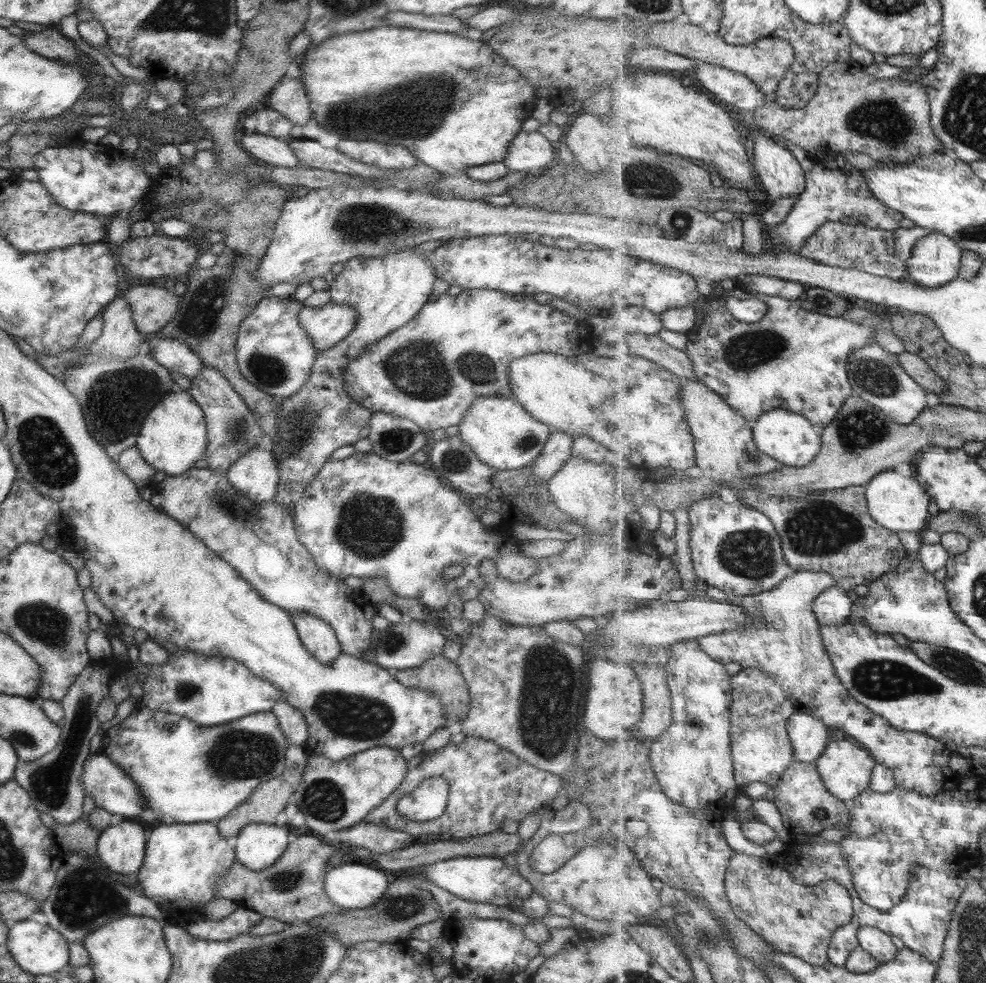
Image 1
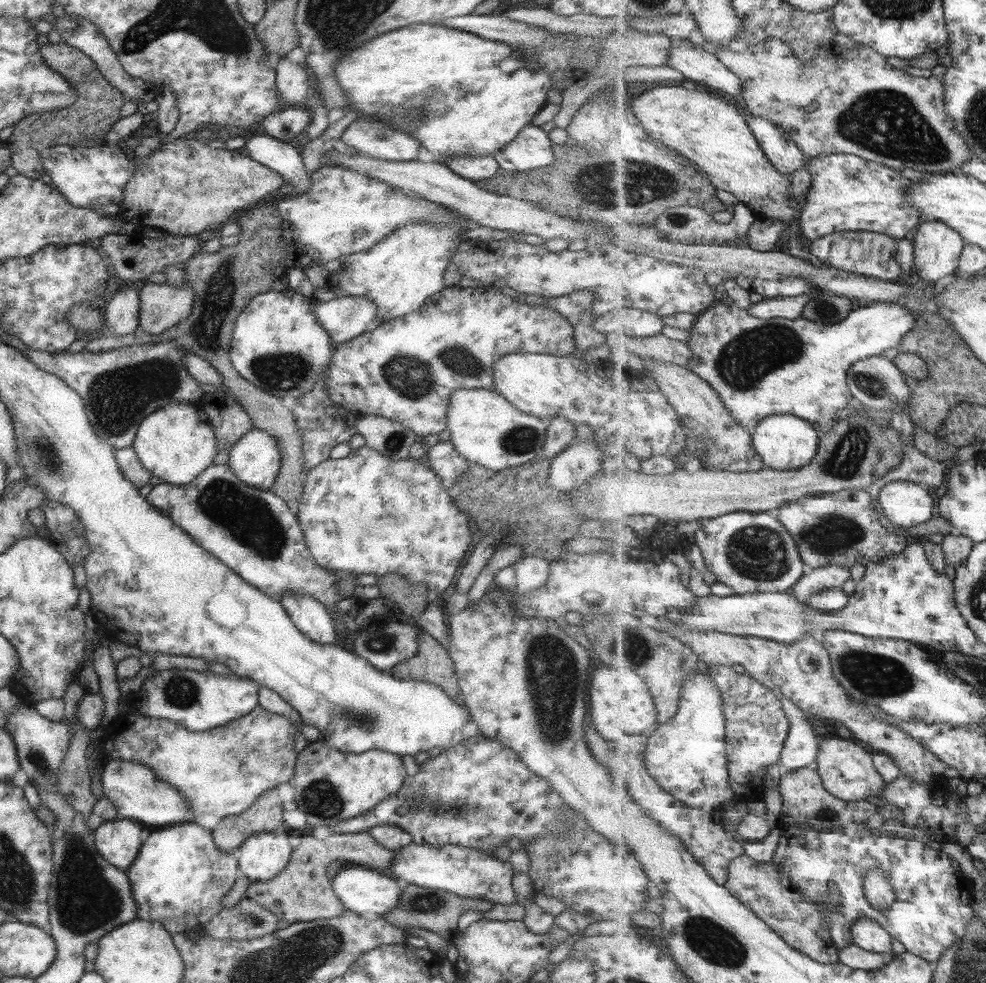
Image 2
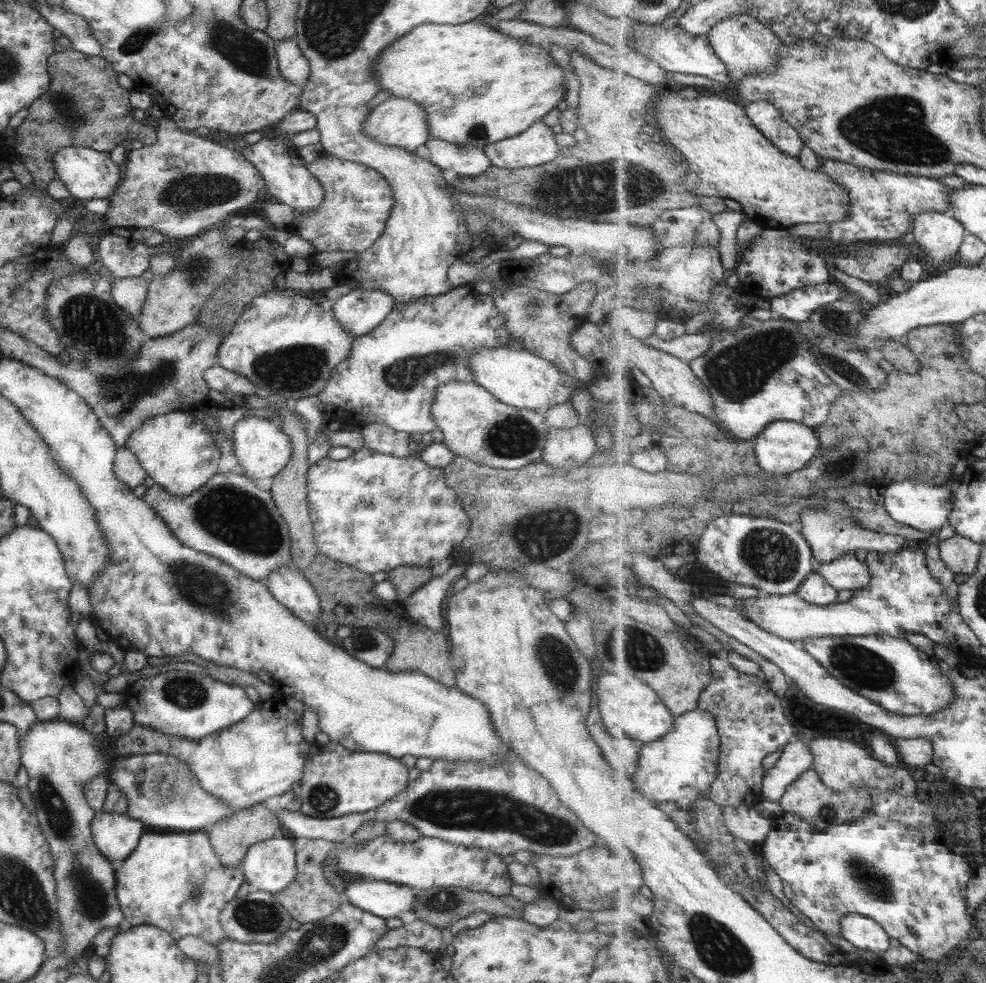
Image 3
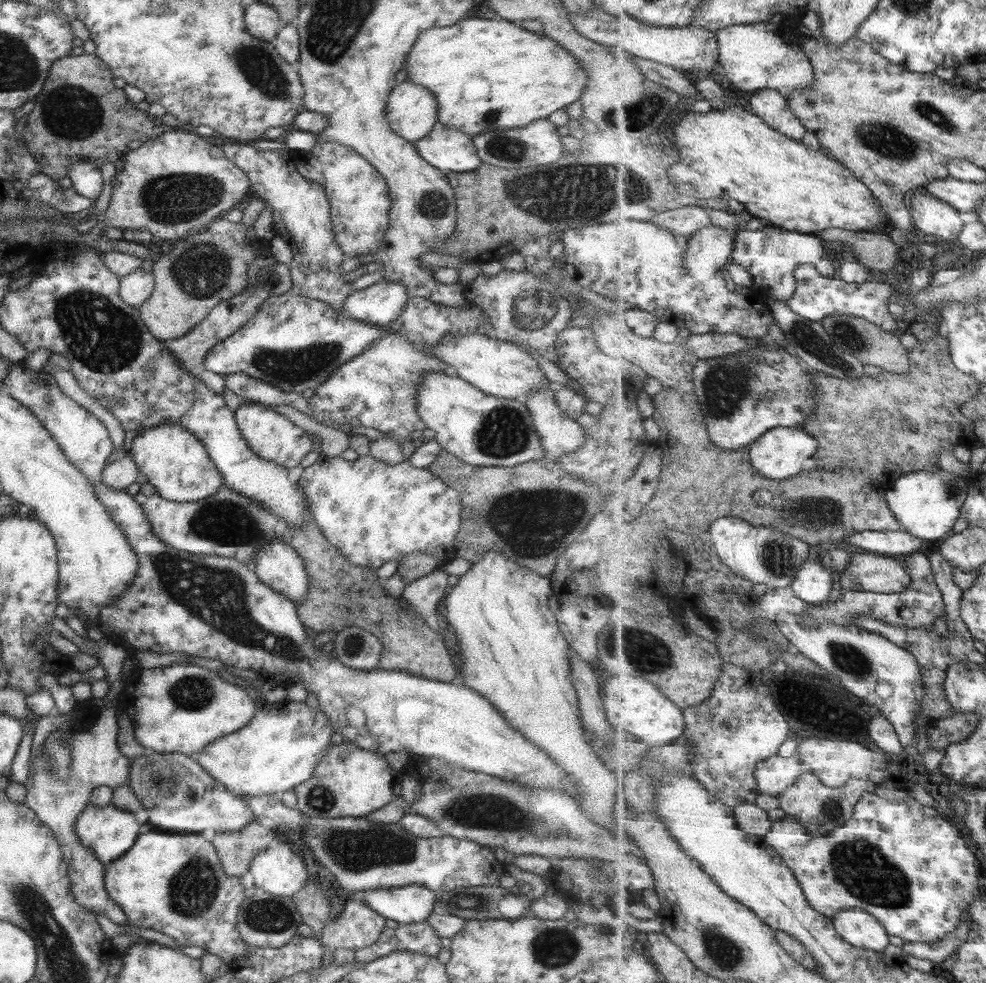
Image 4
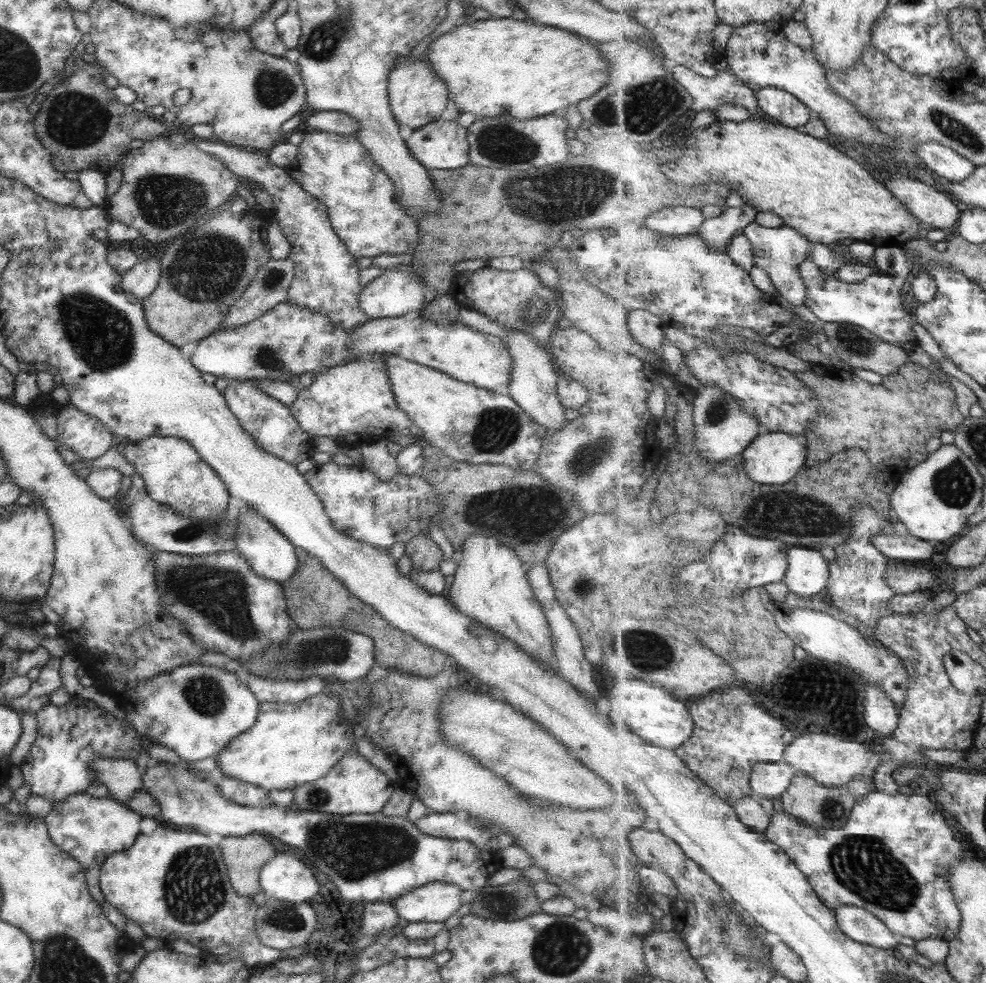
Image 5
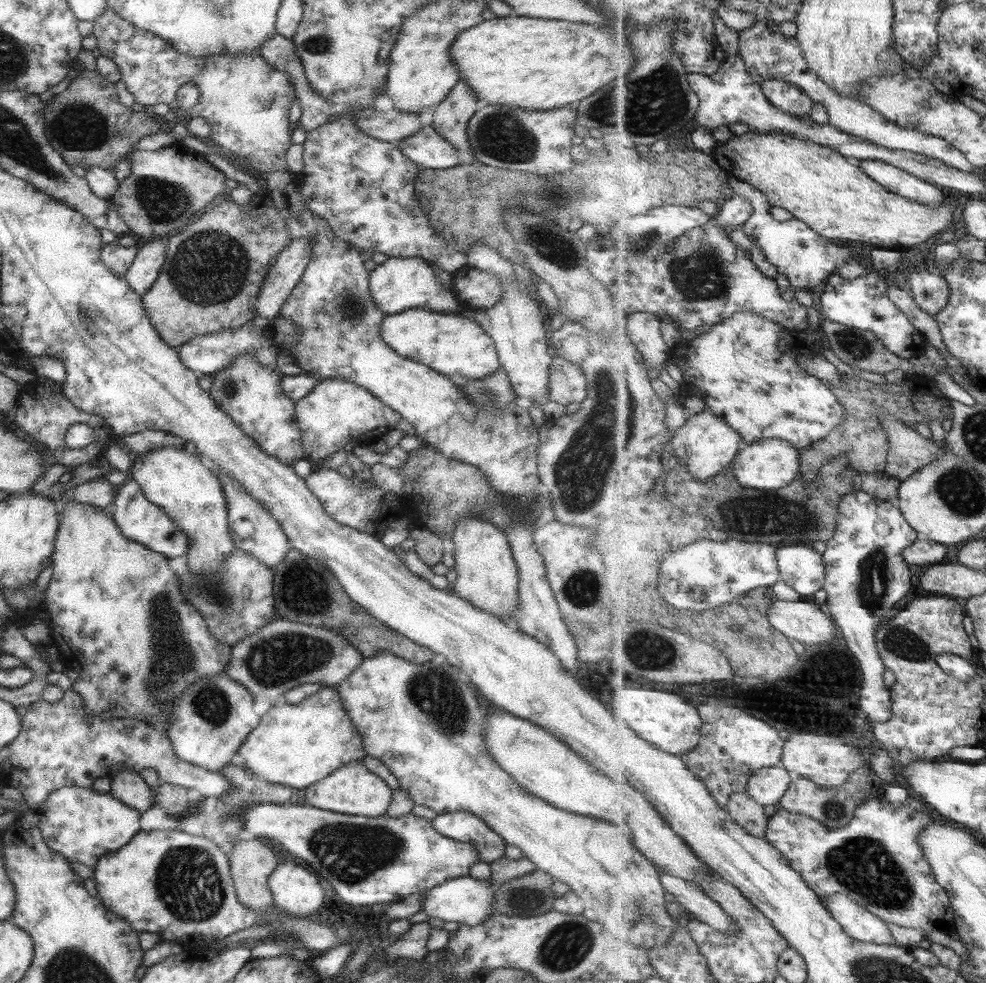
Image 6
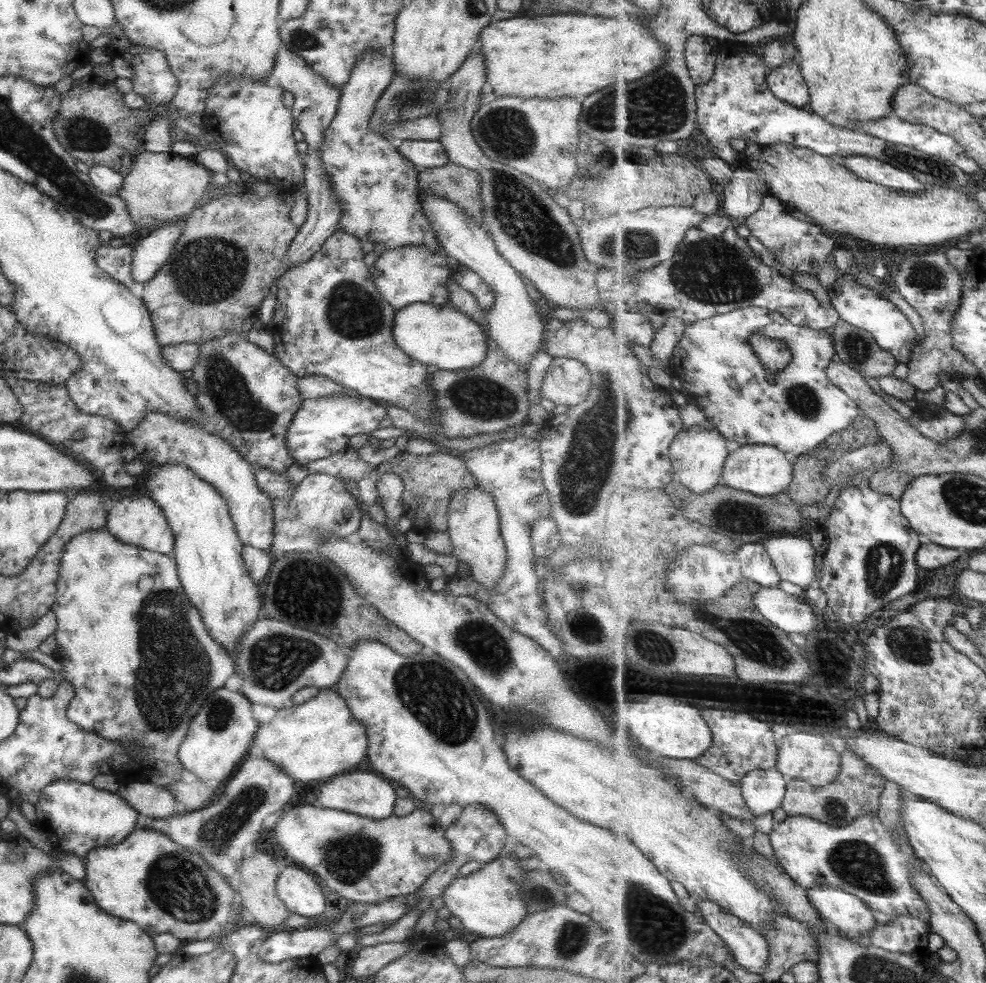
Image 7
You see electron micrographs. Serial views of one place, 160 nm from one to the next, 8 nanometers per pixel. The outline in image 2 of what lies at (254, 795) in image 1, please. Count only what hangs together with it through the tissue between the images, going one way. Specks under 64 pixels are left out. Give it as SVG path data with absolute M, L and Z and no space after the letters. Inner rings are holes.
M276 789L262 792L252 805L241 814L225 817L211 830L213 844L223 852L237 849L249 836L258 832L271 832L283 825L283 809Z

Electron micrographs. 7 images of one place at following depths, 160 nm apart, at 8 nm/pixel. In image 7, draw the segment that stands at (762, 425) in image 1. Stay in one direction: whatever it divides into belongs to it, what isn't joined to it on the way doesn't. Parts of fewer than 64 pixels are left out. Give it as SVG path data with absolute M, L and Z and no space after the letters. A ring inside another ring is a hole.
M746 444L731 451L724 466L723 484L759 496L788 490L794 479L794 458L775 445Z

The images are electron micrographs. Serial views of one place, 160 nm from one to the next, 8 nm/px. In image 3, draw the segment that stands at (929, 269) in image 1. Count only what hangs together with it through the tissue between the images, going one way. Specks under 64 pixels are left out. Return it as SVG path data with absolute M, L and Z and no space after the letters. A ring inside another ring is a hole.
M933 210L914 215L911 232L932 266L944 269L954 265L954 256L968 233L953 214Z

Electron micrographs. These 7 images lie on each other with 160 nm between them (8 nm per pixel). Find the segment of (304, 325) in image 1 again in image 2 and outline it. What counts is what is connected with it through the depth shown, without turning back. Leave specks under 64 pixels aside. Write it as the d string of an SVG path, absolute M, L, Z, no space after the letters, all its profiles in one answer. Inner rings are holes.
M341 296L317 302L313 314L325 329L330 346L364 334L376 324L375 305L362 296Z

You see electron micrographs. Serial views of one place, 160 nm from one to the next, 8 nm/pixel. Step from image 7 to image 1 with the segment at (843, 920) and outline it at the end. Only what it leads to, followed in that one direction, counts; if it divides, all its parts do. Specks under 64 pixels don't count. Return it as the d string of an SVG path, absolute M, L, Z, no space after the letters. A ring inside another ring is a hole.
M863 926L858 932L858 939L860 946L881 963L895 960L900 952L893 944L891 935L888 932L883 932L880 928Z

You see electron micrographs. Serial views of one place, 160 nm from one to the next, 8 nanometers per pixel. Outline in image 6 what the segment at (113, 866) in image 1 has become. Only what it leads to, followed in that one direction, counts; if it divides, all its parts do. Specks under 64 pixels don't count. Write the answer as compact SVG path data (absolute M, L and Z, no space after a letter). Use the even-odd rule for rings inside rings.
M91 787L58 788L35 810L39 817L37 833L45 844L68 862L79 862L91 868L100 856L121 848L139 832L140 812L128 808L109 792L95 792Z

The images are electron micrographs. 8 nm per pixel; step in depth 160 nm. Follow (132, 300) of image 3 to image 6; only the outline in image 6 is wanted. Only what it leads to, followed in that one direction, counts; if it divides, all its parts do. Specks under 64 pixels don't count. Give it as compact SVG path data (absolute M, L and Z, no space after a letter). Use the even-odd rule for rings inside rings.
M157 238L138 249L131 264L124 272L123 280L138 295L151 288L164 261L164 239Z

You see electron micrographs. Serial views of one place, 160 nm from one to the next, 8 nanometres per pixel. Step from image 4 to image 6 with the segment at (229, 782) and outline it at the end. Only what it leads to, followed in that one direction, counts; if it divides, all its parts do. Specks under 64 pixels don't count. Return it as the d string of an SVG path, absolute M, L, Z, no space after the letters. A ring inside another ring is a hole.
M321 686L297 704L273 705L241 741L235 755L255 778L299 790L348 762L362 759L366 752L341 706L338 691Z

